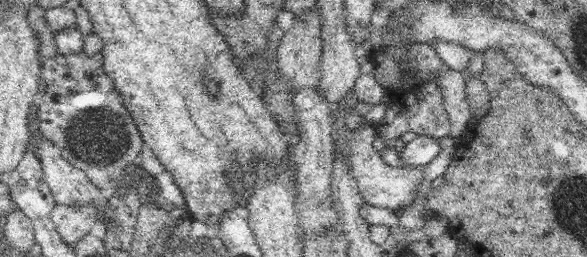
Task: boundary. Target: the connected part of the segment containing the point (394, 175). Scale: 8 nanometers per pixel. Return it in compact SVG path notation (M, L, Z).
M366 121L364 127L352 131L352 137L348 141L350 149L346 155L348 156L348 166L358 182L358 192L364 198L365 203L389 209L392 214L401 214L417 199L418 189L424 181L424 170L421 167L412 169L408 166L393 167L386 164L382 156L376 152L378 145L376 133L376 125L370 121Z

